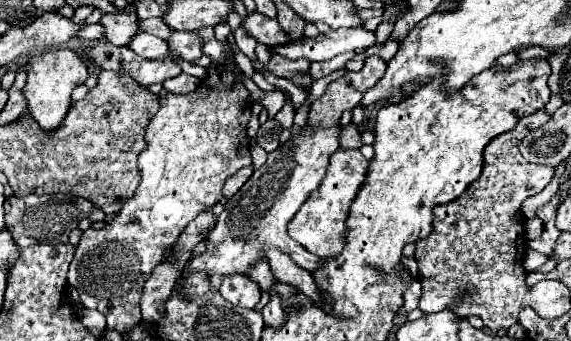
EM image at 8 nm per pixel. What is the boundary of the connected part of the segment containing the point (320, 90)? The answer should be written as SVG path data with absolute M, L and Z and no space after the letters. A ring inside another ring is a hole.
M340 69L314 82L310 90L308 91L306 101L309 104L312 104L317 98L320 98L324 94L325 90L327 89L327 86L333 80L345 76L347 72L348 71L345 69Z

